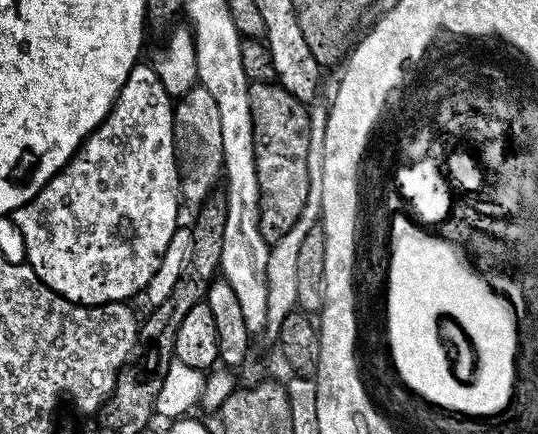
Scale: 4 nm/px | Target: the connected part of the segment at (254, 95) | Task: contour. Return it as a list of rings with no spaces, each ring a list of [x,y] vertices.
[[[272,82],[251,83],[248,95],[260,189],[260,227],[264,239],[273,244],[298,223],[306,204],[307,190],[310,188],[307,172],[309,107]]]

